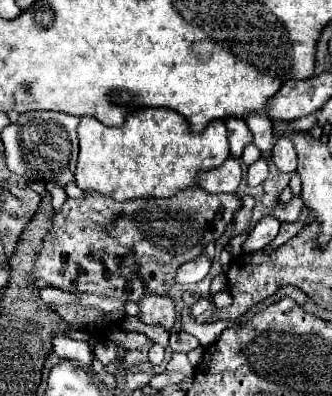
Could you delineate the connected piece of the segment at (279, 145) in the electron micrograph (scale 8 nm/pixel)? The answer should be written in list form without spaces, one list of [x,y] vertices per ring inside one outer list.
[[[279,136],[273,148],[273,164],[281,170],[281,172],[295,172],[297,168],[297,154],[295,154],[295,146],[291,144],[291,140],[287,136]]]

